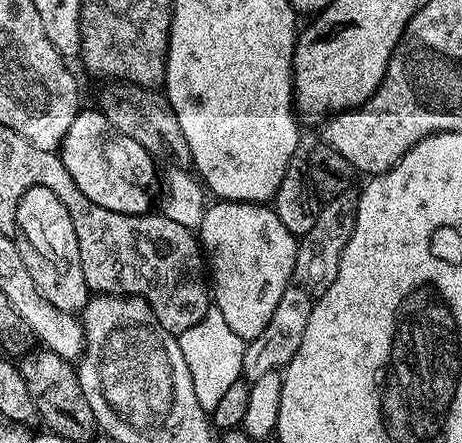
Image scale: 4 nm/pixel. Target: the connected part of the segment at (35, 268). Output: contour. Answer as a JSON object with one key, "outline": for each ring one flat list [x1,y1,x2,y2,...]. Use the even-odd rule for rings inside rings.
{"outline":[[30,188,18,204,16,229,22,239,19,243,22,260,26,260,26,268,30,271,34,284,38,284,38,292,42,292,42,296,46,296,46,300,50,300,50,304,54,304,54,308,63,314,76,316,89,309,88,281,80,270,78,236,74,232,74,220,70,220,66,204,62,204,62,200,58,200,50,188]]}

